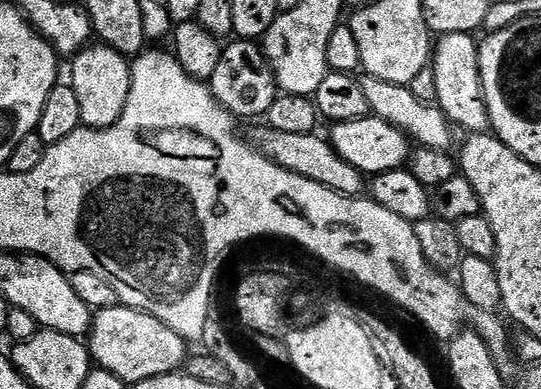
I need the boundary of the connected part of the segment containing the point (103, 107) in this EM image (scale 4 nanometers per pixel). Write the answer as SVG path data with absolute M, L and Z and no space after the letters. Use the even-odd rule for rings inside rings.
M91 43L72 58L74 66L70 69L70 84L76 91L80 102L80 119L87 129L107 129L112 127L124 115L124 107L130 94L131 62L112 47L101 43Z

